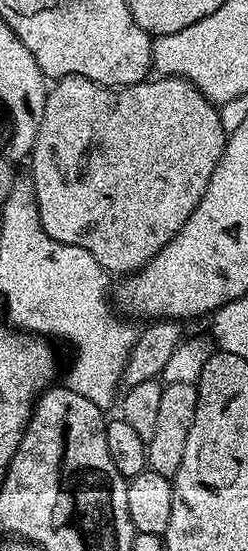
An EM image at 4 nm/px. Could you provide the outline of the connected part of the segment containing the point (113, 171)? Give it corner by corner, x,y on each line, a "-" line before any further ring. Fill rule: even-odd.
61,76
55,81
56,85
48,88
46,106
42,114
42,126
38,126
38,138
34,142
30,159
32,159
32,172
30,179
34,186
34,194
38,202
38,214
42,222
42,230
54,238
54,242
66,242
70,246
82,246
82,250
90,250
94,254
94,262
102,265
109,274
131,274
140,271
144,264
182,230
186,218
194,214
206,186
210,182
210,174
214,174
214,166
224,156
224,142
226,133
220,121
220,109
212,101
207,100
190,81
179,76
166,76
163,78
145,79
138,84
112,87
87,80
81,76

